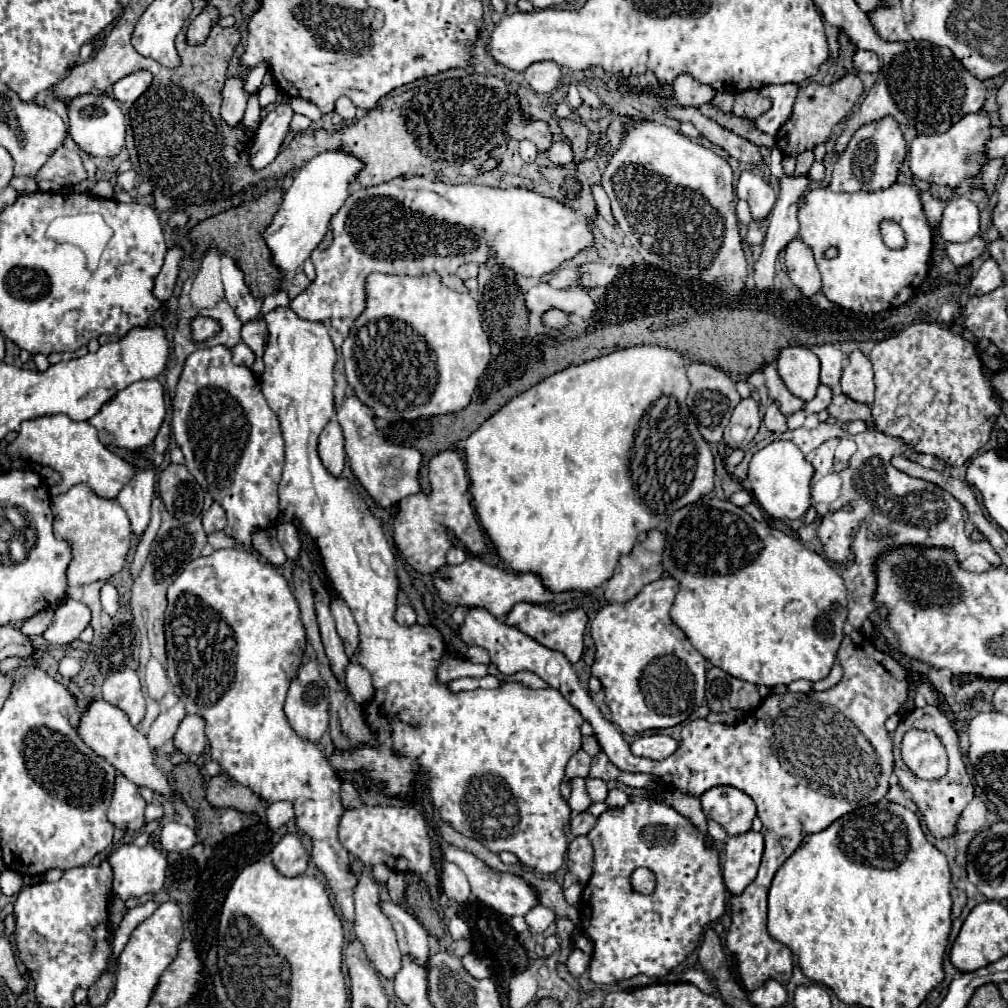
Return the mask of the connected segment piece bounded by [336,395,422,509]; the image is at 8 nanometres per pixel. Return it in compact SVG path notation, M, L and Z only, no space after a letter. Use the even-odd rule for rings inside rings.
M354 395L346 397L340 411L336 413L336 419L344 431L344 447L346 447L346 455L348 455L352 473L378 507L386 509L392 503L408 497L410 493L420 491L420 483L418 483L418 469L422 463L420 451L410 449L410 447L390 445L388 441L378 437L374 433L376 431L374 417L370 415L368 407L360 403L358 397L354 397Z

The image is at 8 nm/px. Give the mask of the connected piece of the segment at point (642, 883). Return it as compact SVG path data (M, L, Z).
M646 867L636 869L636 871L632 873L632 887L634 887L638 893L644 893L644 895L652 893L652 891L656 889L656 877L654 877L654 873L652 873L650 869L646 869Z

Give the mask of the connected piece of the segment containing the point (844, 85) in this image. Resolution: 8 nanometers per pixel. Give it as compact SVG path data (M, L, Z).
M846 75L840 81L832 85L820 85L820 83L810 83L798 91L794 111L790 119L780 127L776 135L776 145L784 155L796 157L798 153L812 149L818 143L826 143L834 131L834 127L852 111L860 95L864 93L864 85L858 75Z

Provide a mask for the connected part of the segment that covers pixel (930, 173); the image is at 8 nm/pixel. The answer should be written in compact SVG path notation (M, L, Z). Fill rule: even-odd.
M982 111L960 119L946 133L918 135L912 141L912 147L908 153L910 171L920 183L948 185L948 187L956 189L966 177L976 175L980 171L980 167L988 163L988 159L984 157L988 137L990 137L990 117Z

